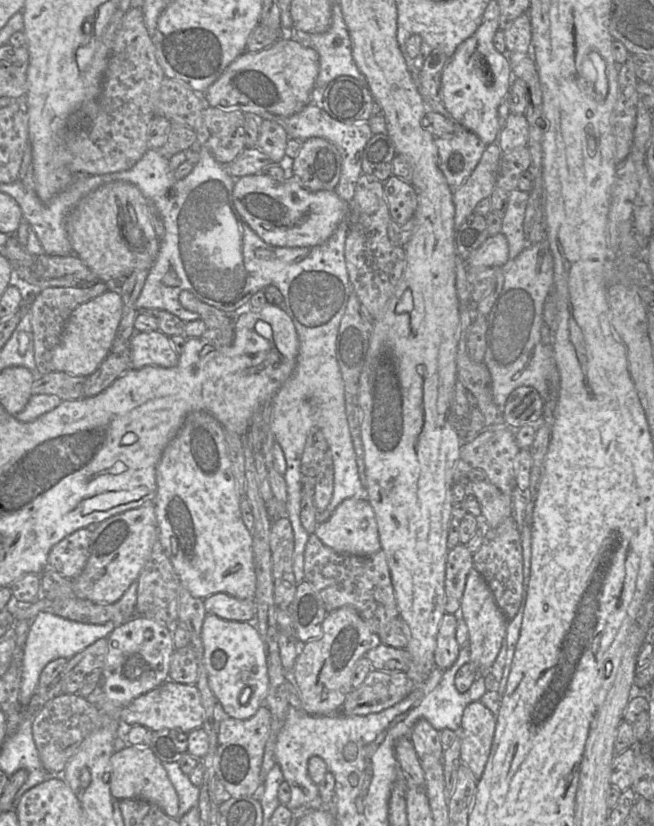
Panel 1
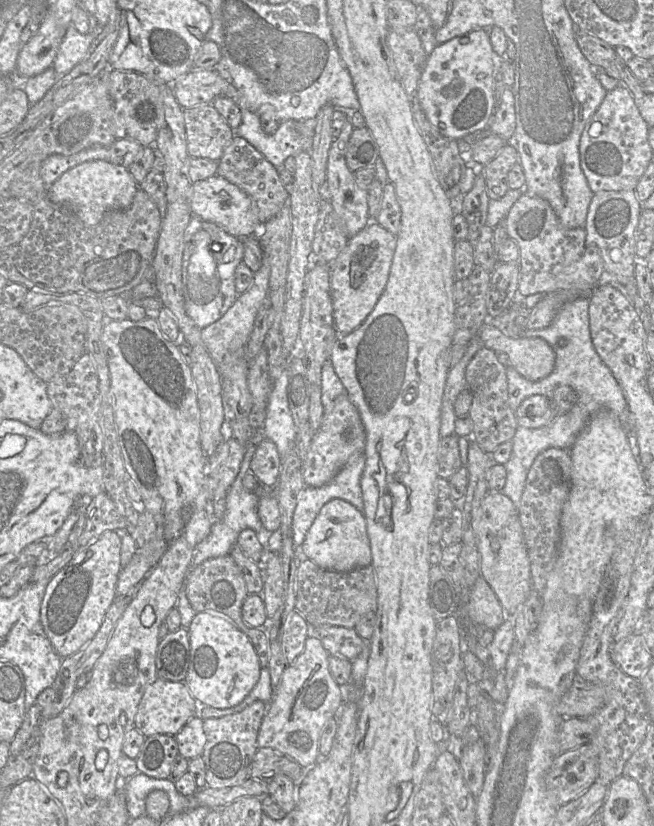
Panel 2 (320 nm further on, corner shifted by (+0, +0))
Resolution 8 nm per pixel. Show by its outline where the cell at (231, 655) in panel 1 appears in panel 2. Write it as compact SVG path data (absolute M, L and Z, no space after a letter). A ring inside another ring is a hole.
M196 613L189 628L190 665L184 680L188 690L206 706L226 709L243 701L257 684L261 665L249 637L225 616Z

